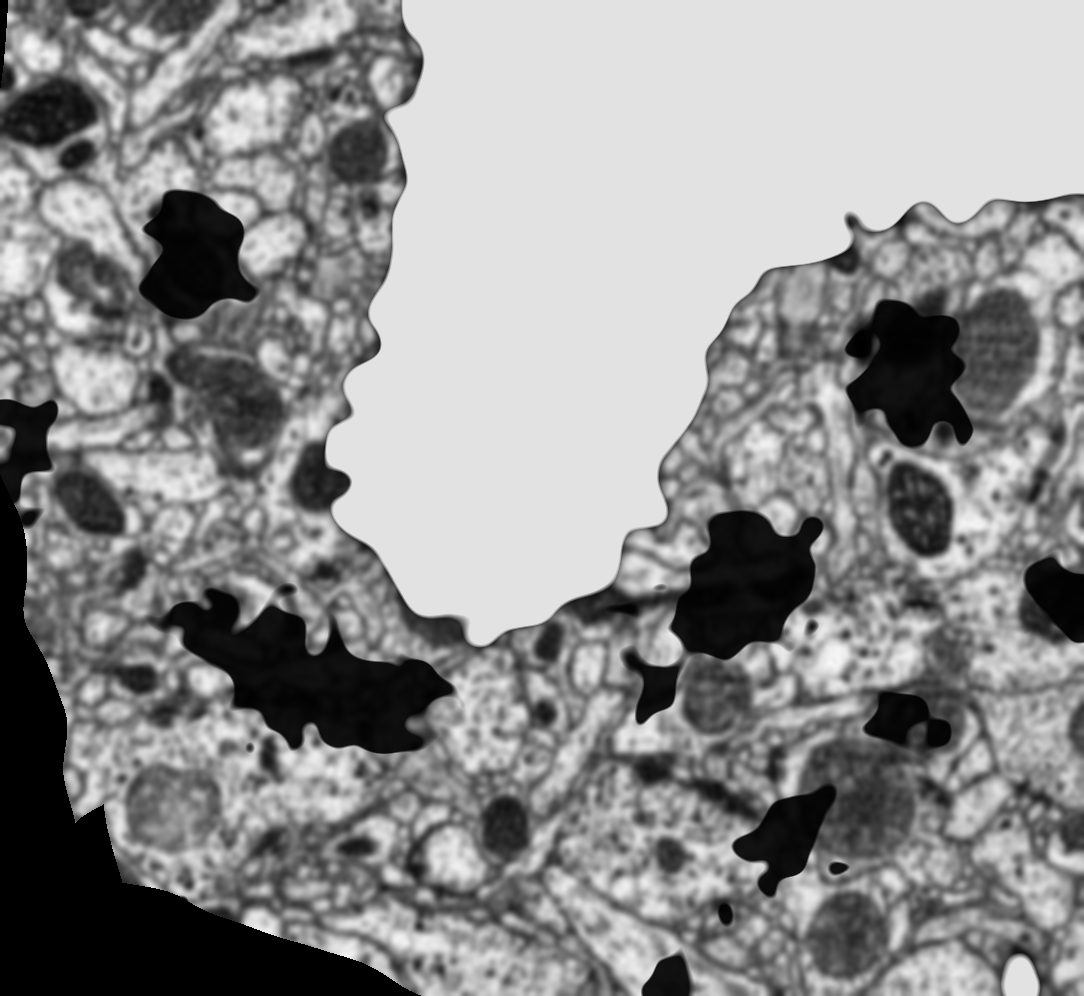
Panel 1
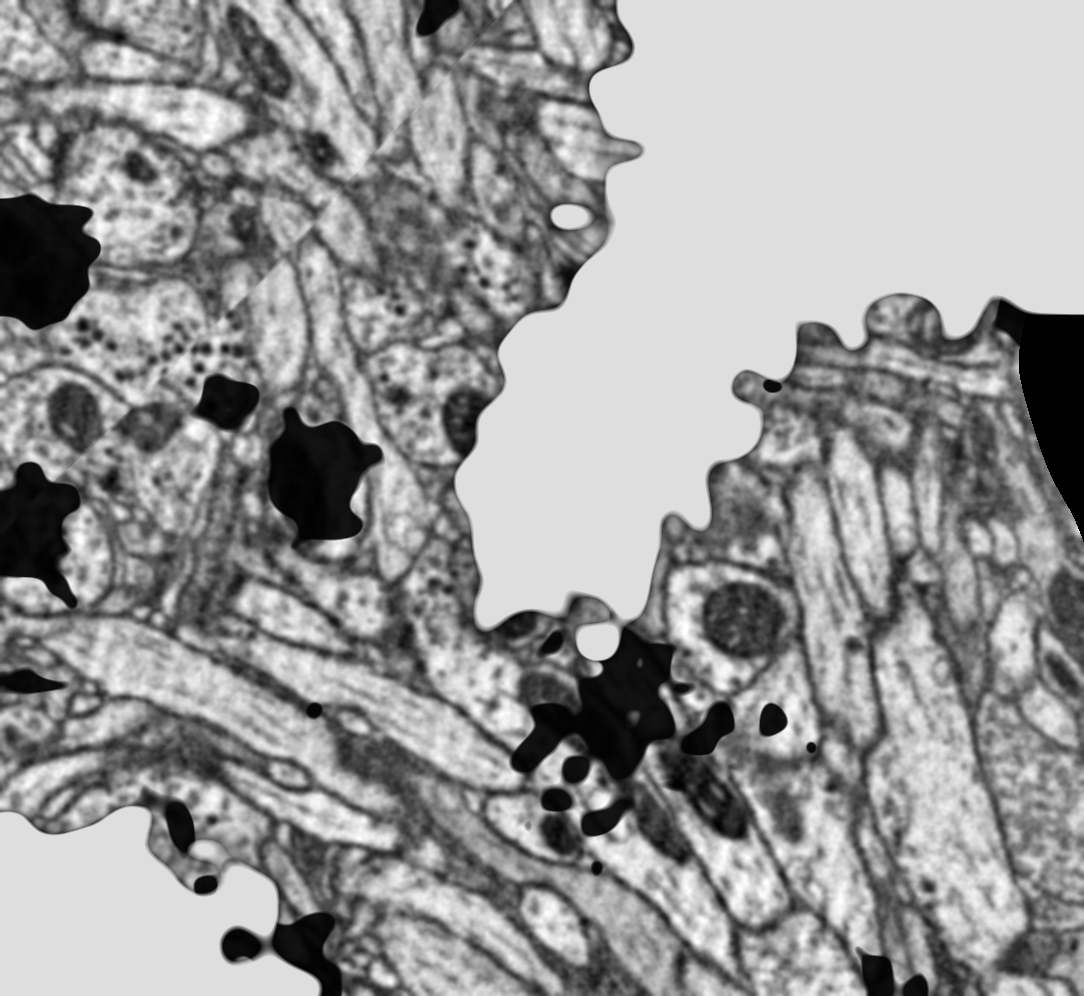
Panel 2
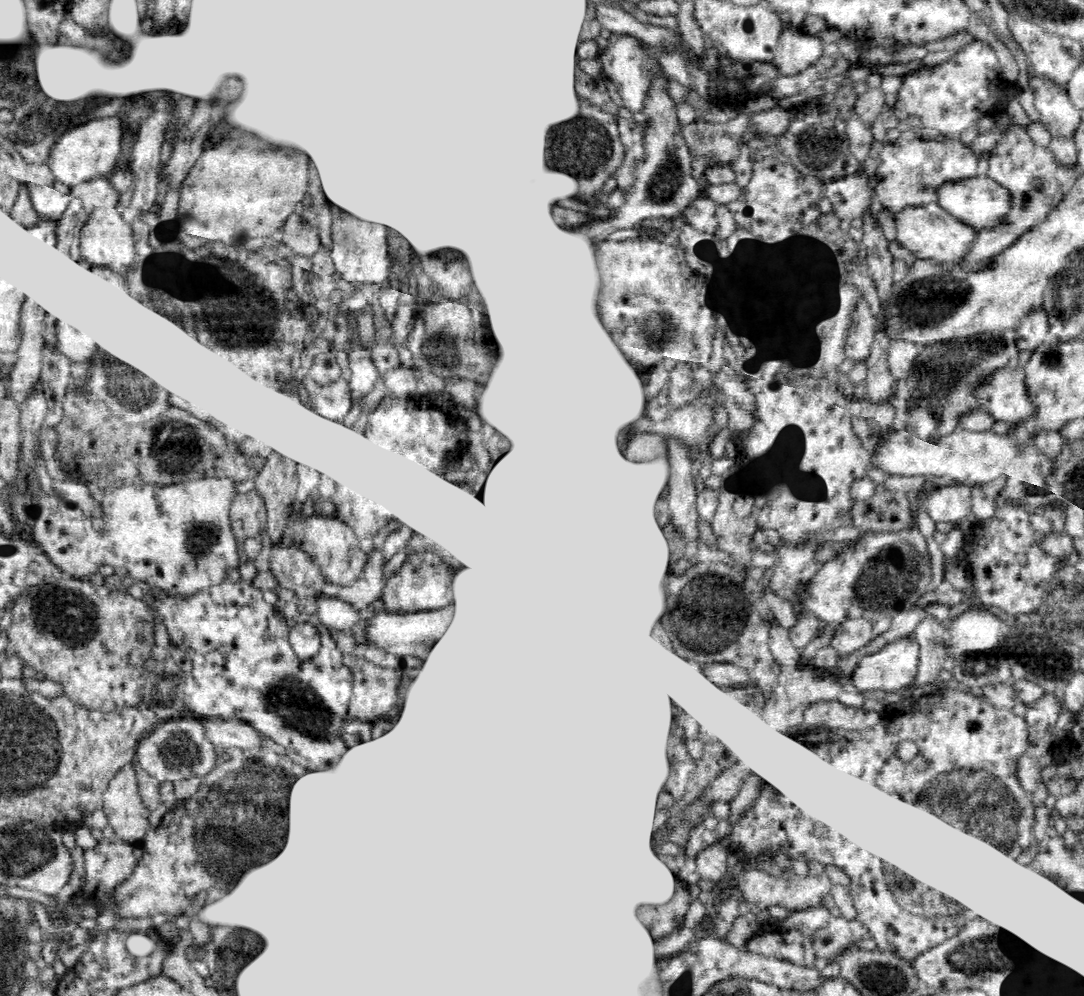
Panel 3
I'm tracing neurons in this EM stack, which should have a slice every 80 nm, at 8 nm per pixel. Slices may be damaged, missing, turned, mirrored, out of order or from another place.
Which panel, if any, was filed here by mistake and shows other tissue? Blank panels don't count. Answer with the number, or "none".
2

